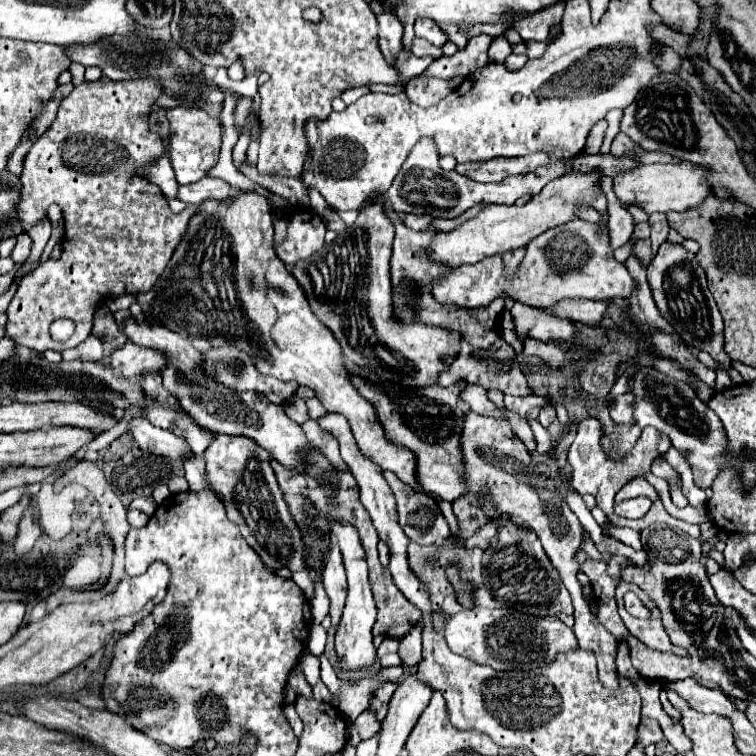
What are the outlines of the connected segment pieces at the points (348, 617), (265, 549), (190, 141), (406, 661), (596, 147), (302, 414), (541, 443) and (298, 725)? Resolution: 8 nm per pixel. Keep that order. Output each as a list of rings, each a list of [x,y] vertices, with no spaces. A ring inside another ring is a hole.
[[[328,520],[330,532],[336,536],[348,576],[348,594],[346,604],[342,610],[340,624],[336,624],[336,652],[340,666],[346,670],[356,670],[362,666],[370,666],[376,660],[376,648],[372,644],[372,624],[376,622],[376,604],[372,598],[372,590],[368,584],[368,566],[366,566],[366,552],[360,544],[360,536],[352,524],[340,524],[336,520]]]
[[[216,434],[210,446],[206,448],[204,458],[206,458],[206,472],[212,490],[224,496],[228,518],[238,524],[242,538],[256,550],[256,554],[266,564],[266,568],[272,570],[288,568],[292,572],[308,570],[310,578],[314,580],[314,606],[310,606],[310,610],[314,624],[320,624],[328,614],[330,600],[328,594],[324,592],[322,576],[316,574],[316,570],[306,564],[304,534],[300,526],[294,522],[292,514],[288,512],[288,504],[284,502],[284,496],[272,472],[270,466],[272,458],[268,456],[268,452],[264,452],[264,448],[260,448],[254,440],[246,440],[246,436]]]
[[[172,108],[168,110],[170,120],[170,162],[176,172],[178,184],[192,184],[198,182],[202,176],[208,174],[218,162],[218,150],[220,150],[220,134],[222,126],[218,118],[208,116],[202,108]]]
[[[416,624],[412,628],[412,634],[400,640],[400,652],[404,666],[416,666],[422,660],[422,626]]]
[[[606,120],[598,121],[589,132],[584,151],[588,154],[598,154],[600,152],[607,128],[608,122],[606,122]]]
[[[295,395],[284,402],[282,407],[289,418],[298,422],[298,424],[302,424],[308,420],[308,409],[304,399]]]
[[[528,419],[528,423],[536,439],[537,451],[546,452],[546,450],[552,446],[552,438],[548,438],[548,432],[546,432],[546,430],[540,426],[537,419]]]
[[[287,704],[284,706],[284,715],[292,728],[292,731],[297,737],[300,737],[300,735],[303,732],[303,723],[300,720],[294,705]]]

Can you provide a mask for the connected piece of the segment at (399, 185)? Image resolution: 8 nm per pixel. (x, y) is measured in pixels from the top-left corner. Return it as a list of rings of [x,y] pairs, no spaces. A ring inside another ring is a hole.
[[[420,140],[416,148],[408,154],[404,166],[400,168],[398,176],[392,182],[392,188],[386,192],[386,198],[390,200],[390,206],[396,212],[412,212],[412,214],[432,214],[436,218],[458,218],[468,208],[472,208],[476,202],[490,202],[490,204],[514,204],[522,196],[536,196],[542,186],[548,182],[568,174],[564,160],[556,160],[552,166],[538,167],[534,173],[510,176],[496,184],[478,184],[474,180],[468,180],[466,176],[460,176],[458,172],[444,172],[438,166],[436,158],[436,146],[432,140]]]

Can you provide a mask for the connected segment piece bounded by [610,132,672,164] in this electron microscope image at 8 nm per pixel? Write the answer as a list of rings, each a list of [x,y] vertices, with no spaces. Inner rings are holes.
[[[618,134],[612,142],[612,150],[615,157],[636,158],[637,161],[646,164],[646,162],[670,162],[670,154],[662,154],[662,152],[646,152],[640,146],[636,146],[626,134]]]

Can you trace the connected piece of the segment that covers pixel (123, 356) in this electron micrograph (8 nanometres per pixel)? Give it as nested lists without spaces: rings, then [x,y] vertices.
[[[126,342],[122,348],[112,350],[110,366],[124,378],[146,378],[146,374],[160,372],[166,358],[150,348],[142,348],[134,342]]]

